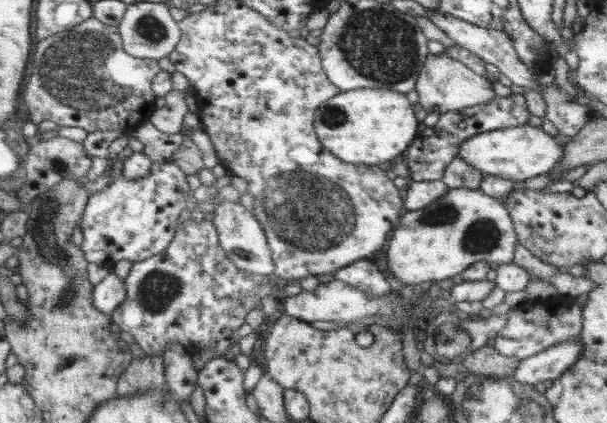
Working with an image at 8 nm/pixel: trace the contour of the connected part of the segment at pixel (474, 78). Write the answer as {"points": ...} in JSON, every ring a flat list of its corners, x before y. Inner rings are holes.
{"points":[[443,52,427,56,423,68,419,70,414,89,419,95,418,103,427,112,437,112,437,114,441,115,445,114,445,112,459,111,483,104,483,102,489,102,489,100,493,100,493,96,496,96,493,87,486,78,475,74,473,70,463,66,462,62,449,58]]}

